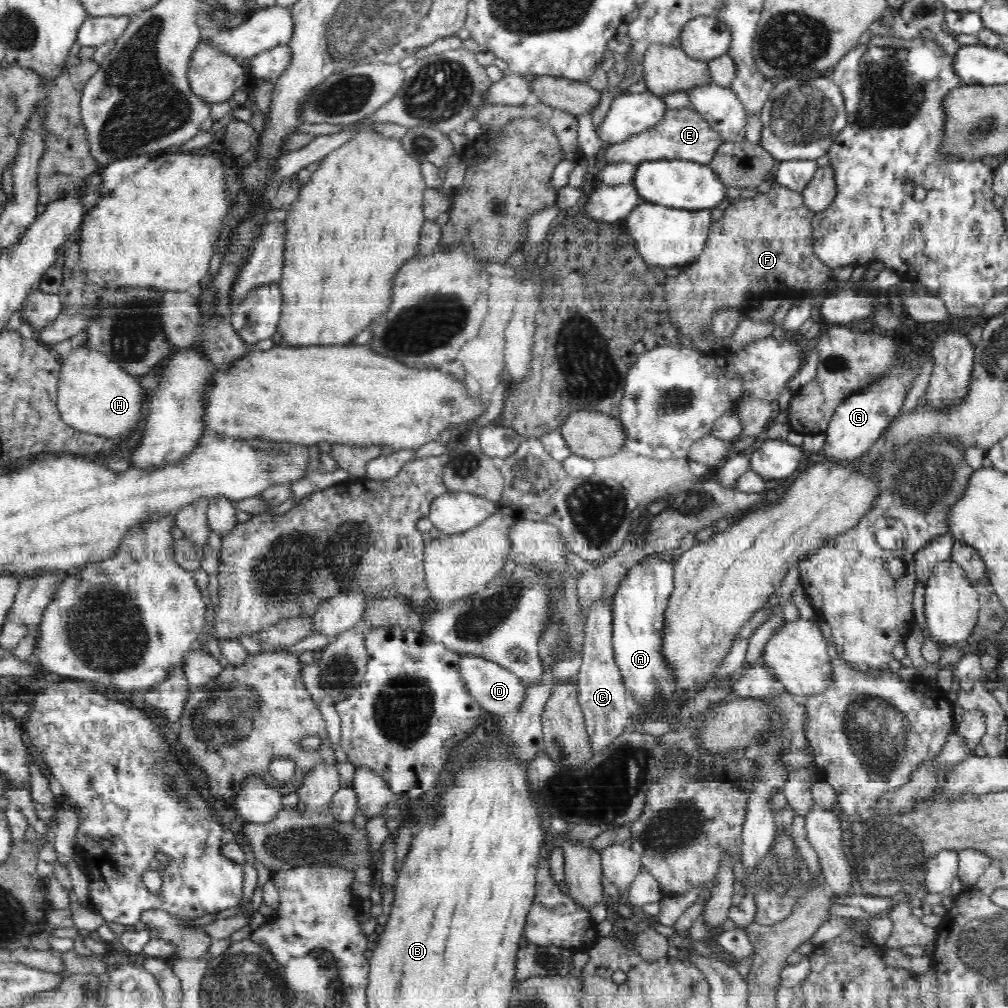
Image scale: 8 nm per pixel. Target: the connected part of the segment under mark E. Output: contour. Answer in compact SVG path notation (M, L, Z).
M692 103L682 109L666 110L658 124L634 135L623 142L609 145L601 160L594 161L593 169L604 164L614 164L614 162L630 162L638 165L644 160L652 162L659 159L680 159L708 165L713 161L714 154L717 154L725 144L723 135L711 126Z

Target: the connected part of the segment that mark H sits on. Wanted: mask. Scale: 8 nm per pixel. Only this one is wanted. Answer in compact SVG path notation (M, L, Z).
M80 346L74 354L62 360L62 374L58 371L57 407L61 419L72 428L80 432L87 432L93 436L103 436L106 439L136 437L136 430L141 428L141 418L144 412L145 390L140 386L136 376L128 374L122 367L113 362L102 351L92 346Z

